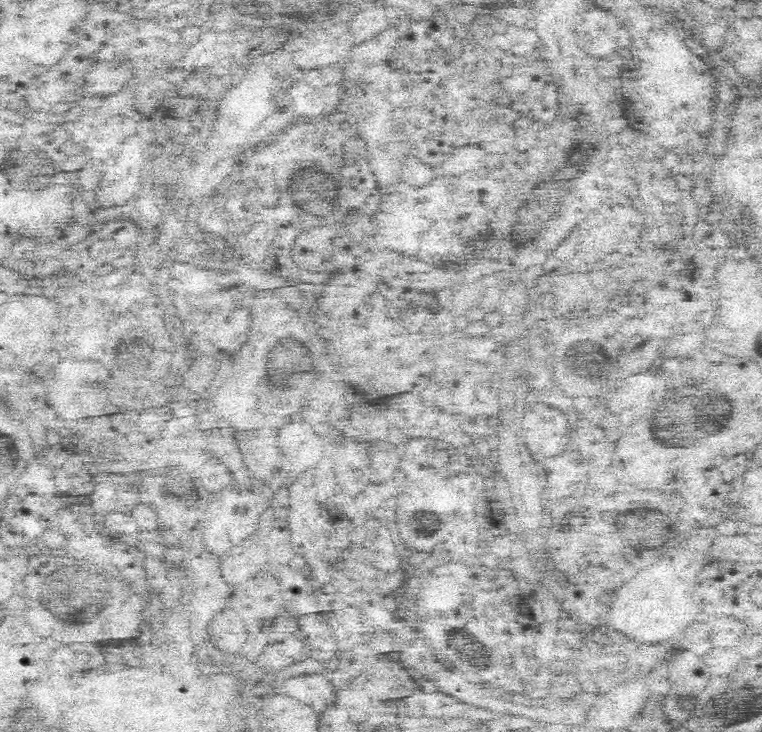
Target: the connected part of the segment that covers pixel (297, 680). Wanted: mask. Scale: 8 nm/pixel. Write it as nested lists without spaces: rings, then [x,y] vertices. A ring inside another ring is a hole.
[[[307,674],[289,678],[279,683],[278,687],[289,697],[311,706],[320,716],[332,698],[335,683],[332,676]]]

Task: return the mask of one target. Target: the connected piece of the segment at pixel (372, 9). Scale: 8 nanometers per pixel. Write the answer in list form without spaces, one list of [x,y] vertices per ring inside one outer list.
[[[371,5],[353,20],[355,46],[374,38],[379,31],[388,28],[397,19],[385,5]]]

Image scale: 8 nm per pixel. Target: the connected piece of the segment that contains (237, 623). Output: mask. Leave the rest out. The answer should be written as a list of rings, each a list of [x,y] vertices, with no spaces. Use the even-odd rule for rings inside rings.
[[[233,611],[212,620],[211,639],[224,655],[240,654],[241,649],[250,643],[245,621]]]

